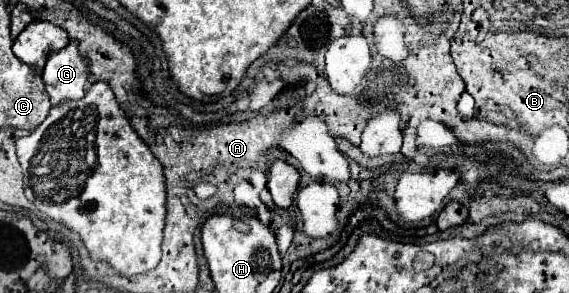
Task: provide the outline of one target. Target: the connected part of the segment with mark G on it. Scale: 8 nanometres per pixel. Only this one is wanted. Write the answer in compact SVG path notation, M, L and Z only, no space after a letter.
M69 42L65 48L53 54L53 58L49 58L43 70L43 82L47 86L51 104L83 98L87 76L89 60L79 52L77 42Z

